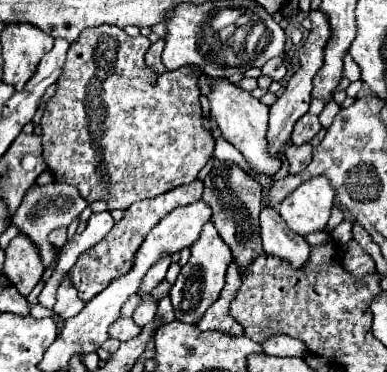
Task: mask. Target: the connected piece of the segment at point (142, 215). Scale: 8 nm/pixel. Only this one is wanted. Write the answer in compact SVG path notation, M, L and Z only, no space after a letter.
M194 181L182 187L176 187L174 191L162 193L158 197L152 199L144 199L134 203L134 207L126 209L124 217L120 221L114 223L114 227L108 231L108 235L98 241L98 245L90 247L90 251L84 251L78 261L74 263L74 267L68 271L72 285L78 291L78 297L82 301L90 301L94 295L98 295L100 291L104 291L116 277L126 275L130 271L130 267L134 265L134 255L138 251L138 247L142 245L144 237L148 235L148 231L160 223L160 219L164 219L172 209L200 201L202 199L202 181Z

